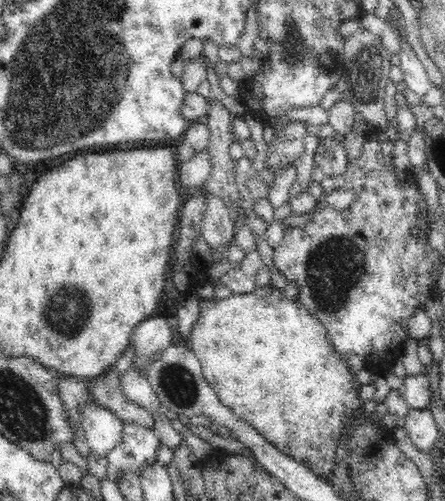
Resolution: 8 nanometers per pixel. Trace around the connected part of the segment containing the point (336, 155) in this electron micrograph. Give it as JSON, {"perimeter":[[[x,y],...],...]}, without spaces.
{"perimeter":[[[324,138],[317,145],[315,166],[330,177],[346,172],[348,166],[347,153],[343,142],[337,142],[334,138]]]}

